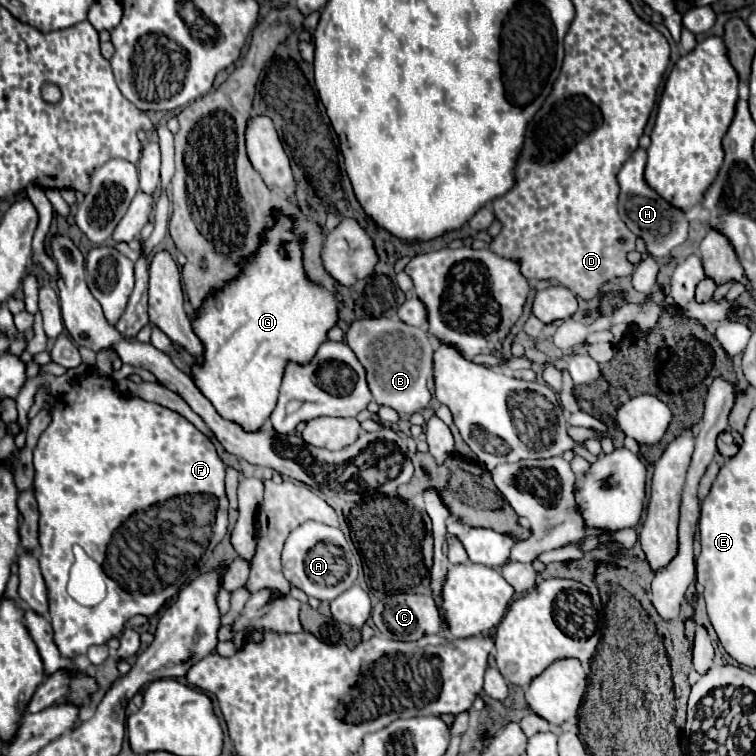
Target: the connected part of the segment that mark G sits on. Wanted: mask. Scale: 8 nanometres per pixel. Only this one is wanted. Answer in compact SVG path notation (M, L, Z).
M273 212L273 228L265 228L265 240L261 248L239 264L239 274L225 282L221 290L209 290L197 316L191 320L193 332L203 344L203 362L191 362L191 380L199 392L215 406L221 418L239 424L245 432L257 432L269 420L277 396L285 366L289 360L295 364L309 364L317 348L327 340L327 332L337 324L339 300L333 290L311 282L303 268L303 238L293 234L295 216Z

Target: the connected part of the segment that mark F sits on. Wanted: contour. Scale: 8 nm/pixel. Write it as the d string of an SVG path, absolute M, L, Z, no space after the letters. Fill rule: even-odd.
M87 370L83 376L79 376L73 382L71 392L63 394L57 398L53 410L53 420L45 428L45 432L39 436L39 442L33 450L33 464L35 464L35 498L39 504L39 564L41 564L41 574L49 590L49 616L51 616L51 626L53 626L53 640L65 658L75 658L79 654L85 654L89 646L93 644L107 644L109 638L119 636L123 632L123 626L129 618L135 614L143 616L153 616L159 612L159 608L173 598L173 594L179 592L181 584L185 586L187 582L187 558L189 564L197 564L197 556L211 556L213 548L221 542L221 538L227 532L227 496L225 496L225 464L219 458L213 442L199 432L191 422L187 422L183 416L177 412L163 408L155 402L145 402L145 400L135 400L135 398L125 398L123 394L115 392L113 384L109 378L101 378L95 370ZM79 544L99 566L103 572L111 578L107 580L107 596L103 602L99 602L97 608L85 608L77 604L65 590L69 580L69 568L74 559L73 546Z

